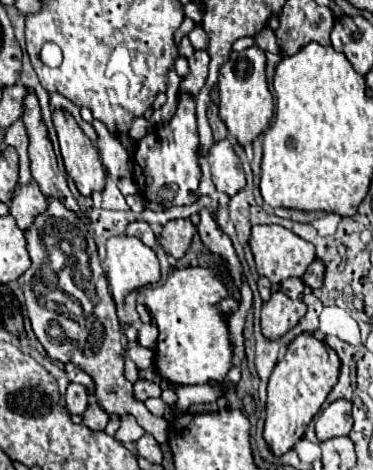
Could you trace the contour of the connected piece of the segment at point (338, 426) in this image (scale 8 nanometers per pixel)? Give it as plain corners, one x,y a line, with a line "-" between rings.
338,399
330,403
316,419
316,435
320,441
348,435
352,429
352,403

